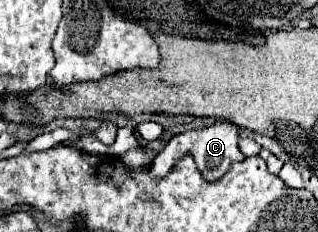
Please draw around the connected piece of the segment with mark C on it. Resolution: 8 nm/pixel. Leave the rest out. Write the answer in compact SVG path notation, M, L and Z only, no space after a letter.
M215 119L215 123L209 125L209 127L191 129L191 131L179 133L179 135L175 135L175 137L165 145L165 149L155 157L155 161L153 161L153 173L155 173L157 177L167 175L169 169L175 165L175 161L177 161L183 153L191 153L191 155L195 157L195 163L197 163L199 171L201 171L207 179L215 181L215 179L219 179L219 177L229 169L231 163L245 159L245 155L243 155L241 149L239 149L239 131L241 131L241 129L239 129L235 123L225 121L225 119Z

